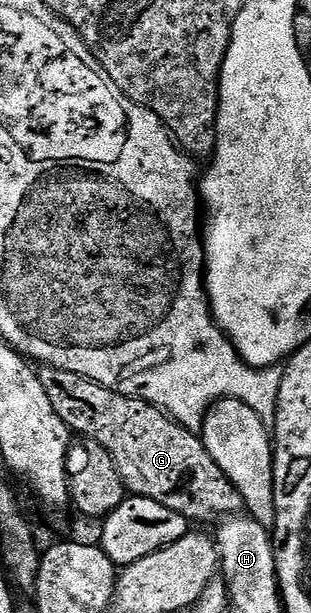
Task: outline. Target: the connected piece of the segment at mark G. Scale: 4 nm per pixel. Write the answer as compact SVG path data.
M42 365L37 374L56 415L79 438L100 443L112 455L133 496L156 499L156 503L172 507L190 523L217 522L243 512L240 491L220 471L216 459L208 455L201 436L178 424L165 409L112 391L84 375L76 375L76 371Z

